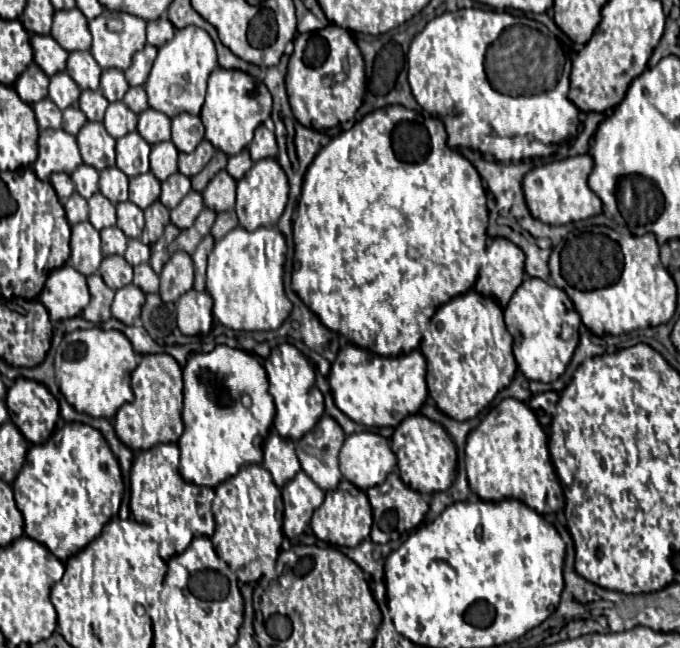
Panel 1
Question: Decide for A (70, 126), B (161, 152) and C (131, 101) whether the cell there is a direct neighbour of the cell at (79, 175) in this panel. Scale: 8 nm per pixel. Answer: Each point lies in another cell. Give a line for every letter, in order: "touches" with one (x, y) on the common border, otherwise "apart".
A: apart
B: apart
C: apart

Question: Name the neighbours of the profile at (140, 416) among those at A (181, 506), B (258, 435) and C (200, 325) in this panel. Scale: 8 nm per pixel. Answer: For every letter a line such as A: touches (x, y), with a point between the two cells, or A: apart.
A: touches (155, 445)
B: touches (182, 404)
C: apart

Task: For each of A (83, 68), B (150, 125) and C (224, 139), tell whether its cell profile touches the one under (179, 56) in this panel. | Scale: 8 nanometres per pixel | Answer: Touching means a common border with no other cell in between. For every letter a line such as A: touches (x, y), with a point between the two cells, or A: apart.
A: apart
B: touches (160, 111)
C: touches (206, 89)

